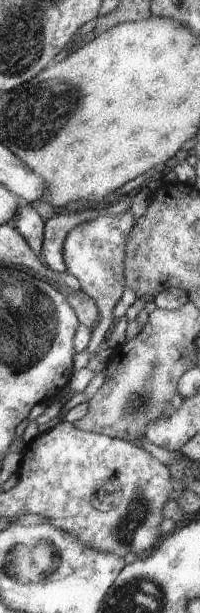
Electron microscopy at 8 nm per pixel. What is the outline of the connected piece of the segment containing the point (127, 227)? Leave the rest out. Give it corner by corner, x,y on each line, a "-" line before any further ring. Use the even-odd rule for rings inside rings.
131,210
117,215
101,215
89,223
80,223
74,227
63,243
62,254
66,271
77,277
80,290
95,302
100,313
97,325
92,329
89,345
84,349
90,358
99,351
99,345
105,341
107,331
113,325
113,307
119,303
125,291
125,283
121,279
123,249
126,249
126,239
130,231
134,229
136,221
137,218
131,213

